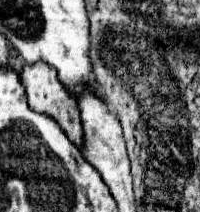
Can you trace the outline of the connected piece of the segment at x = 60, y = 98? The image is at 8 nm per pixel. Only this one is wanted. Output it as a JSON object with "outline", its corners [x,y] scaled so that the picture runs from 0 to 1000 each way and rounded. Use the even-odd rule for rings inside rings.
{"outline":[[[170,297],[170,307],[120,307],[110,325],[110,392],[120,392],[120,420],[130,420],[130,448],[140,448],[140,495],[180,524],[180,533],[210,533],[210,542],[250,542],[300,599],[310,618],[330,627],[330,646],[390,693],[410,703],[410,675],[420,675],[420,627],[410,627],[410,580],[400,580],[400,514],[390,514],[390,486],[370,458],[350,458],[330,439],[330,420],[300,401],[290,382],[290,354],[270,335],[270,316],[230,307],[230,297]]]}

